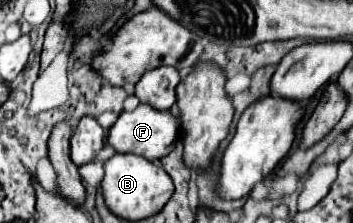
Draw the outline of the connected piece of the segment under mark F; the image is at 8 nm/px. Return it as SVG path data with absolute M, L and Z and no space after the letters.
M140 103L134 111L120 113L118 121L112 125L108 133L108 143L118 153L134 153L134 155L146 157L148 161L156 161L170 153L172 143L178 137L178 131L180 131L180 121L170 111L160 111L148 103Z

